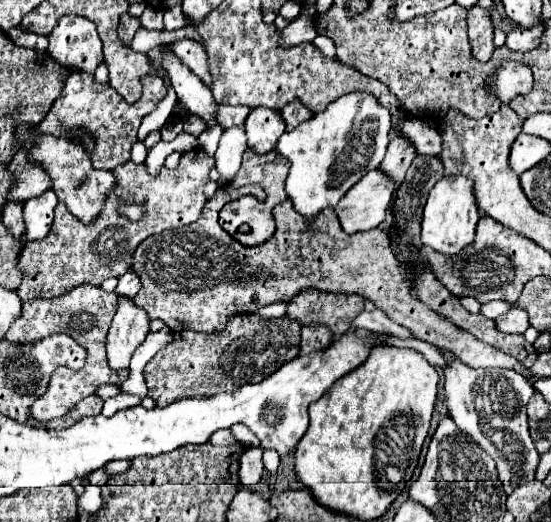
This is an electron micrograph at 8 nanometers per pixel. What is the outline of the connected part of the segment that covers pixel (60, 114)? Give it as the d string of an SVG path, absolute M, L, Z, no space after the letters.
M72 71L68 79L64 81L60 97L54 101L48 115L42 119L38 129L44 129L48 135L60 137L62 129L74 129L74 127L86 127L94 139L96 147L90 155L92 165L96 169L114 169L120 163L126 163L130 159L130 149L138 141L136 133L140 127L140 121L144 115L148 115L156 103L166 95L166 87L158 75L146 75L141 79L143 95L136 103L126 103L110 85L96 85L94 77L84 71Z

